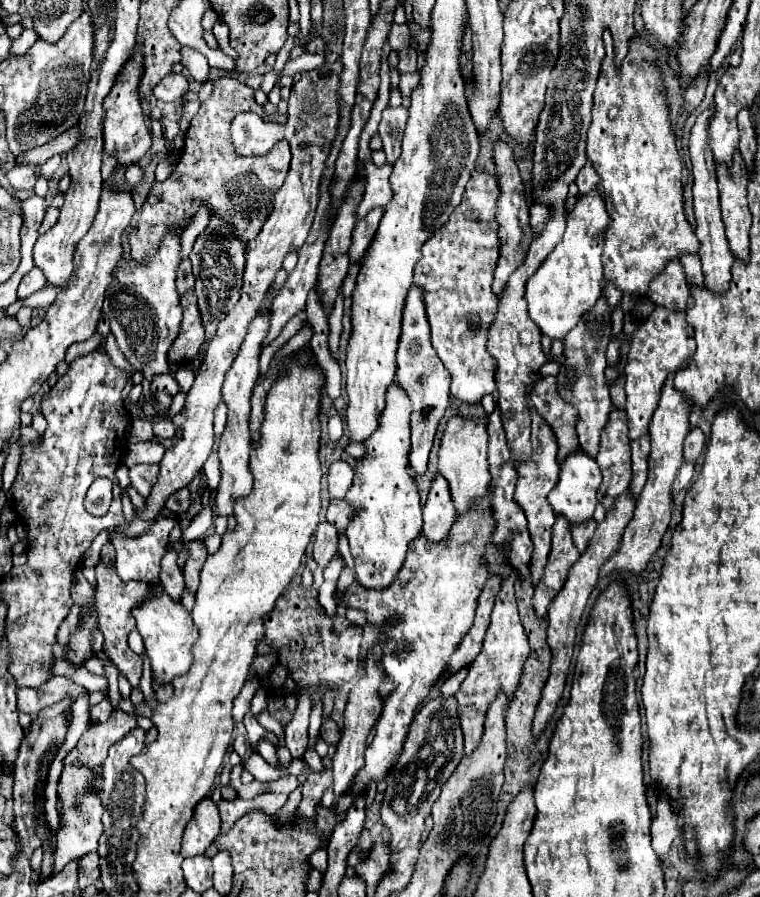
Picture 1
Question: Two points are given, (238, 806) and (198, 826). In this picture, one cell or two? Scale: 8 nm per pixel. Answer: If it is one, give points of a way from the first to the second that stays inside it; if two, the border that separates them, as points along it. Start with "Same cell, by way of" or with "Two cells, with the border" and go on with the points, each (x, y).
Two cells, with the border (218, 803), (219, 815), (221, 818), (220, 834)

